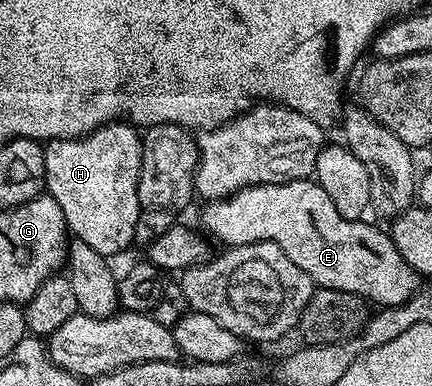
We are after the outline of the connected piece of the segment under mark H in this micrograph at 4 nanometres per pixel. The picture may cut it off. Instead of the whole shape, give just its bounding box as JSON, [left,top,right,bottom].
[44,123,143,259]

